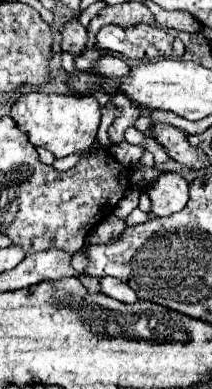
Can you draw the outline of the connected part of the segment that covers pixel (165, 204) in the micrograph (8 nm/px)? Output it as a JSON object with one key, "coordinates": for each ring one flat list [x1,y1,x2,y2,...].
{"coordinates":[[162,173,154,185,154,213,158,217,180,211,188,201,188,181,178,173]]}

